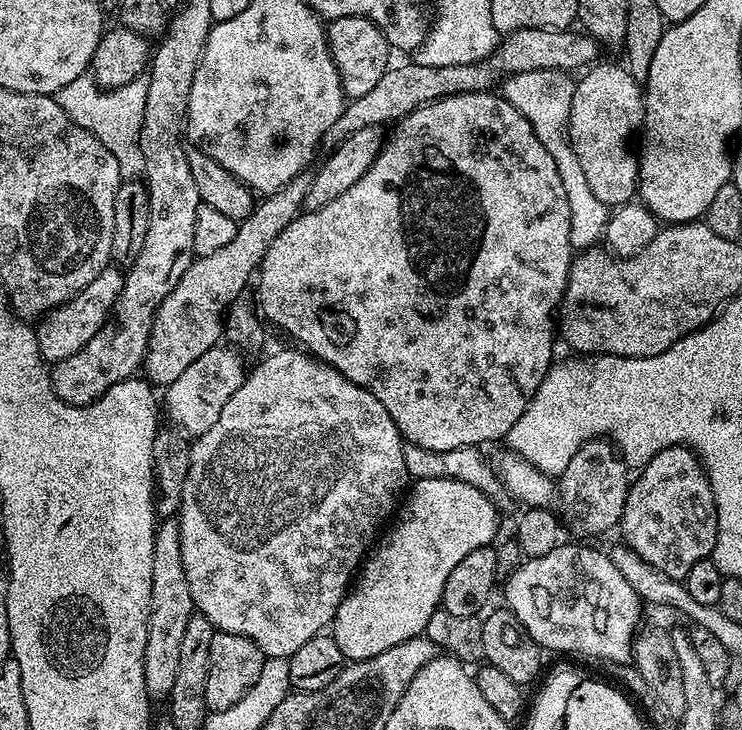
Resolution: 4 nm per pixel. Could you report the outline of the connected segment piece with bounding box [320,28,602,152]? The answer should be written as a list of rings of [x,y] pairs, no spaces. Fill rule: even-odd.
[[[523,28],[517,32],[507,33],[497,43],[496,51],[491,56],[474,64],[455,64],[435,68],[429,64],[413,62],[389,67],[387,72],[378,78],[374,85],[362,98],[348,100],[342,114],[330,125],[320,139],[320,148],[329,152],[346,142],[354,130],[362,130],[371,124],[381,126],[395,125],[406,114],[415,108],[428,104],[431,100],[440,100],[443,96],[453,96],[459,92],[487,92],[492,83],[499,81],[502,74],[513,74],[522,71],[542,71],[544,69],[573,70],[587,69],[597,63],[596,55],[602,51],[595,36],[588,35],[583,30],[542,30],[541,28]]]

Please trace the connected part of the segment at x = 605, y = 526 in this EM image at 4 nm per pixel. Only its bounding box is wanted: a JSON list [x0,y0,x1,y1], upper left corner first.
[558,440,630,536]

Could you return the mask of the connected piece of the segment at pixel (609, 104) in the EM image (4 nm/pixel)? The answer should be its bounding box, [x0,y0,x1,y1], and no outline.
[567,63,644,206]

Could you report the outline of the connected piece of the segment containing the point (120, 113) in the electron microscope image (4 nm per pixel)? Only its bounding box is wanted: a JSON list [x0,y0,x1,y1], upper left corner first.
[54,74,148,178]

